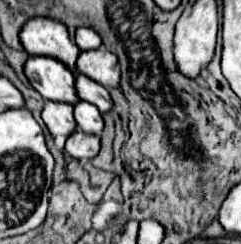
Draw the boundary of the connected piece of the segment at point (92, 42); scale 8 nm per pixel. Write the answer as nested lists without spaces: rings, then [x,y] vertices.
[[[80,27],[76,29],[76,35],[74,35],[74,43],[80,47],[80,49],[98,49],[100,47],[100,35],[88,27]]]

